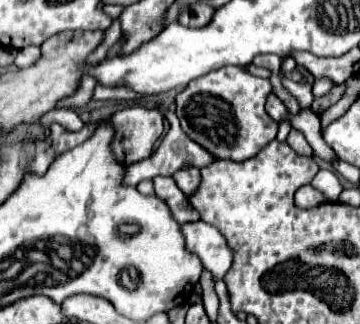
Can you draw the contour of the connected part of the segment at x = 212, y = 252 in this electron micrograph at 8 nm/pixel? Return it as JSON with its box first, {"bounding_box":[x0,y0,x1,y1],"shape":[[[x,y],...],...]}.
{"bounding_box":[181,221,233,279],"shape":[[[203,221],[181,225],[181,233],[185,237],[187,251],[195,253],[201,259],[203,267],[209,269],[215,279],[223,279],[233,259],[225,237],[215,227],[209,227]]]}

